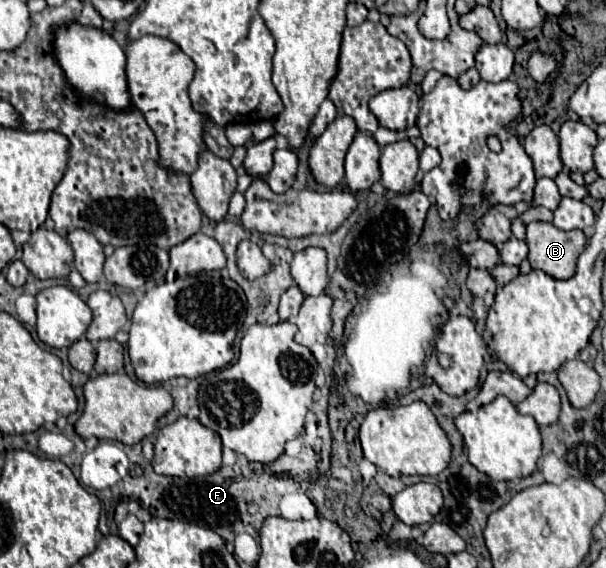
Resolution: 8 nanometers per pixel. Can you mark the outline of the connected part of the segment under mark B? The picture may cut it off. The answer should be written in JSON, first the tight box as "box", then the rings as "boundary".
{"box":[527,223,585,279],"boundary":[[[529,223],[527,247],[531,269],[541,269],[555,279],[569,279],[575,273],[577,257],[585,249],[585,235],[579,229],[561,231],[553,223]]]}

